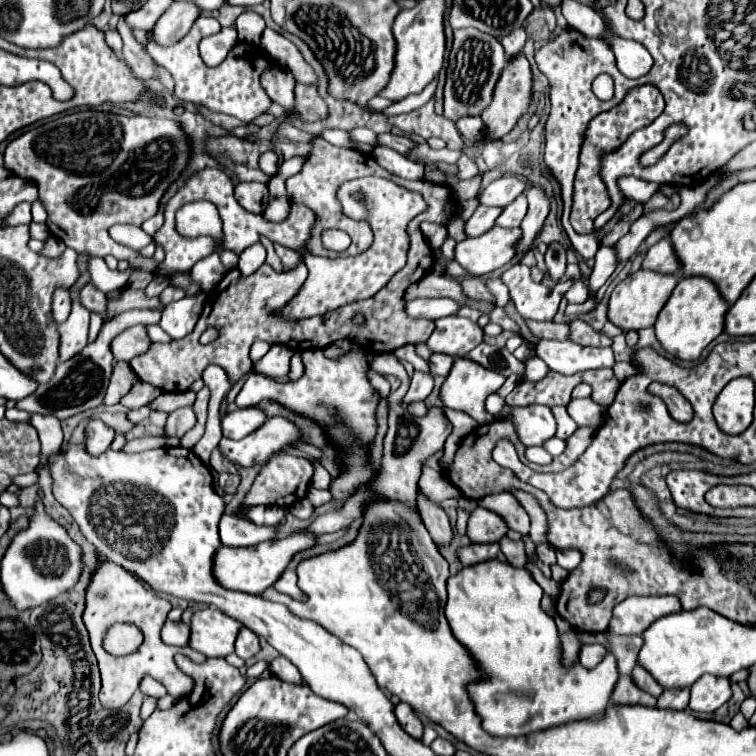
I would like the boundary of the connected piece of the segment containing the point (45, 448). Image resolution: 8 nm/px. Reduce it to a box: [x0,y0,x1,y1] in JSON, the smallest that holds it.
[29,415,63,469]

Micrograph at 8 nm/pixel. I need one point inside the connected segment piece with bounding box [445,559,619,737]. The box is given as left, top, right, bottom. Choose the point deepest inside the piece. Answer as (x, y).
(493, 607)

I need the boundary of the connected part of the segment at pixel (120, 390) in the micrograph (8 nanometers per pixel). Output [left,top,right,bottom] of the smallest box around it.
[105,361,137,405]

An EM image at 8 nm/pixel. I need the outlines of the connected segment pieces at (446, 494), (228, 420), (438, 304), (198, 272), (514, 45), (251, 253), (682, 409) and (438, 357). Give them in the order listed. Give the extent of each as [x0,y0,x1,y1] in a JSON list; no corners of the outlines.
[[419,467,461,503],[221,407,267,439],[407,297,463,321],[191,253,227,292],[501,29,527,59],[237,243,265,277],[649,383,693,419],[429,353,453,377]]

